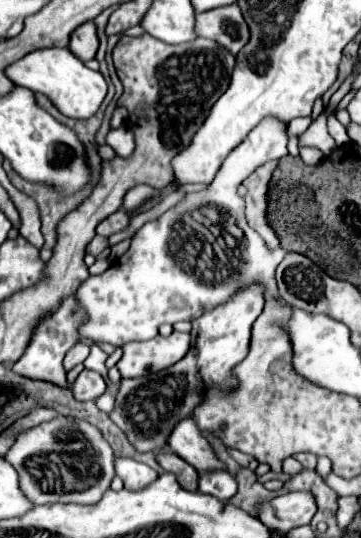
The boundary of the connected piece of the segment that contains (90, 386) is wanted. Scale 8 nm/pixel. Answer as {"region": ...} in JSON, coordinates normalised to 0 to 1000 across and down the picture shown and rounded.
{"region":[[[230,688],[213,699],[213,706],[202,710],[197,725],[202,725],[202,740],[219,743],[219,747],[230,747],[230,743],[263,743],[263,740],[274,740],[296,725],[296,714],[291,714],[291,706],[285,706],[280,695],[269,695],[258,688]]]}

